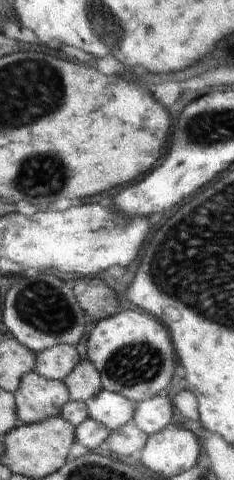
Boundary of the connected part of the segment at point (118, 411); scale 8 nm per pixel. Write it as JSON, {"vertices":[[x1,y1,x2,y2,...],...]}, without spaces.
{"vertices":[[106,389,88,399,86,404,88,416,112,431,123,427,135,415,136,403]]}

